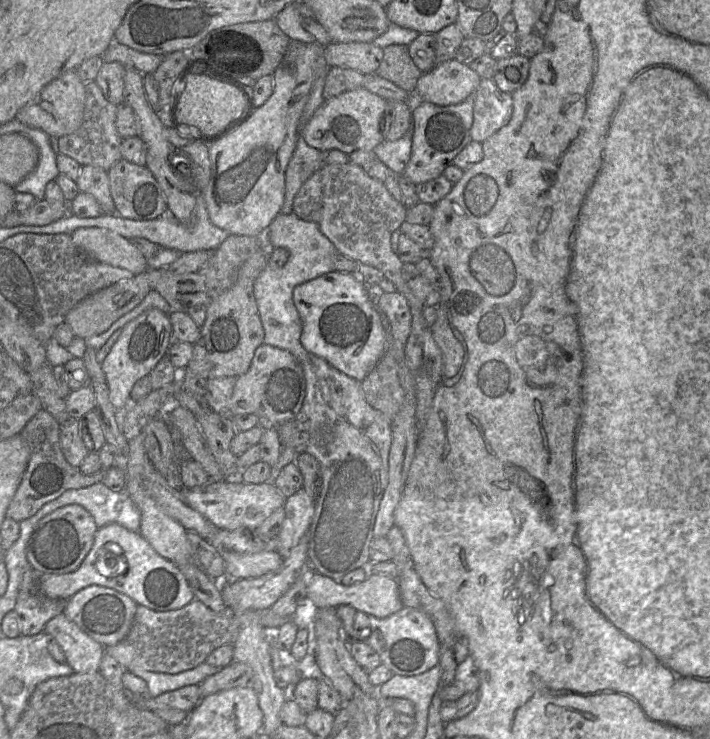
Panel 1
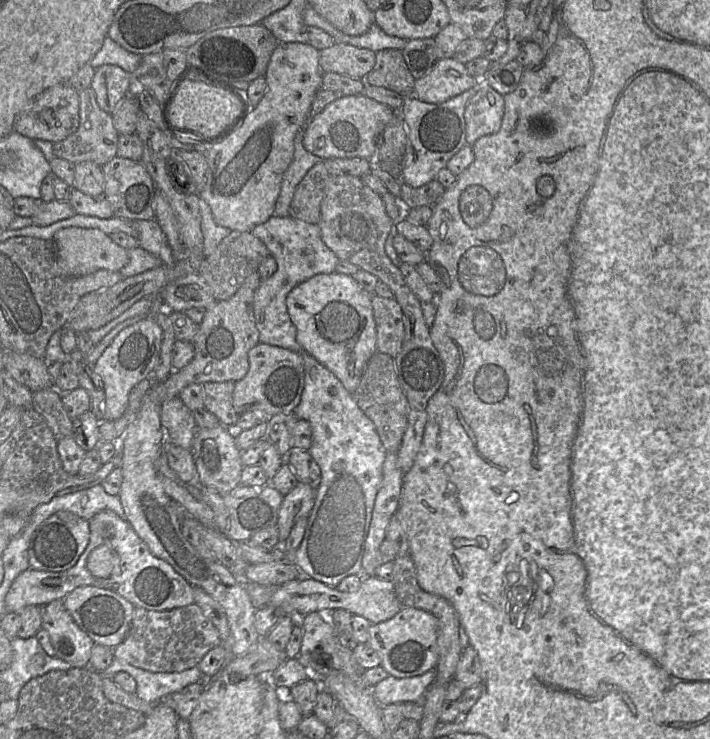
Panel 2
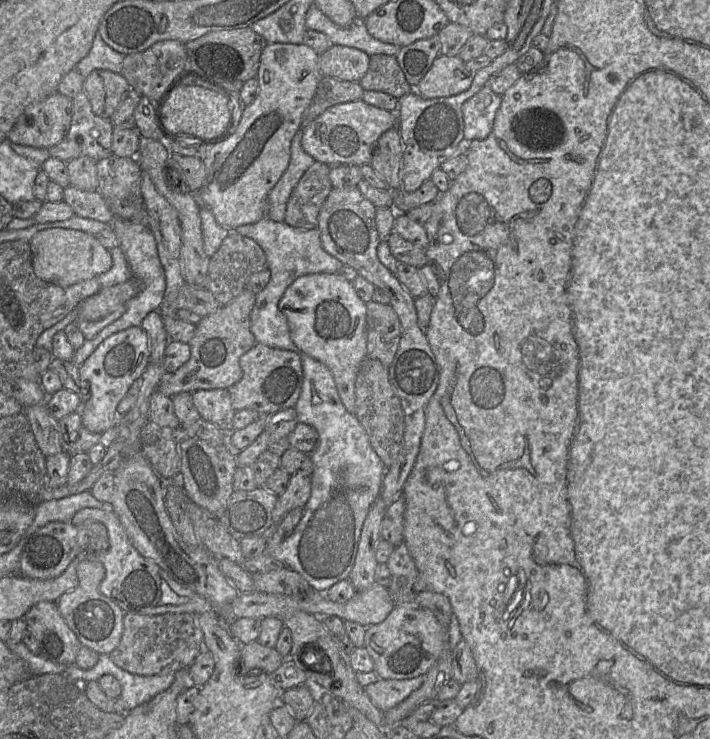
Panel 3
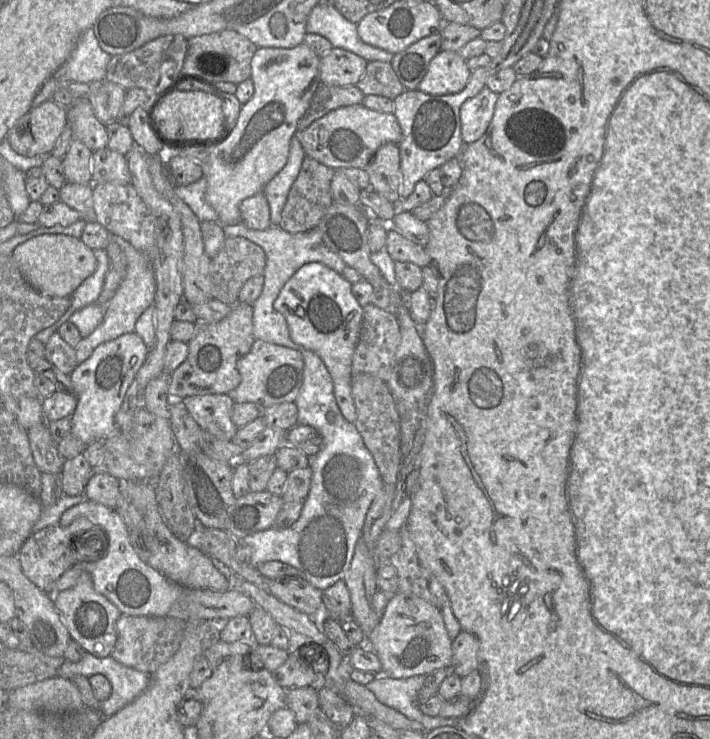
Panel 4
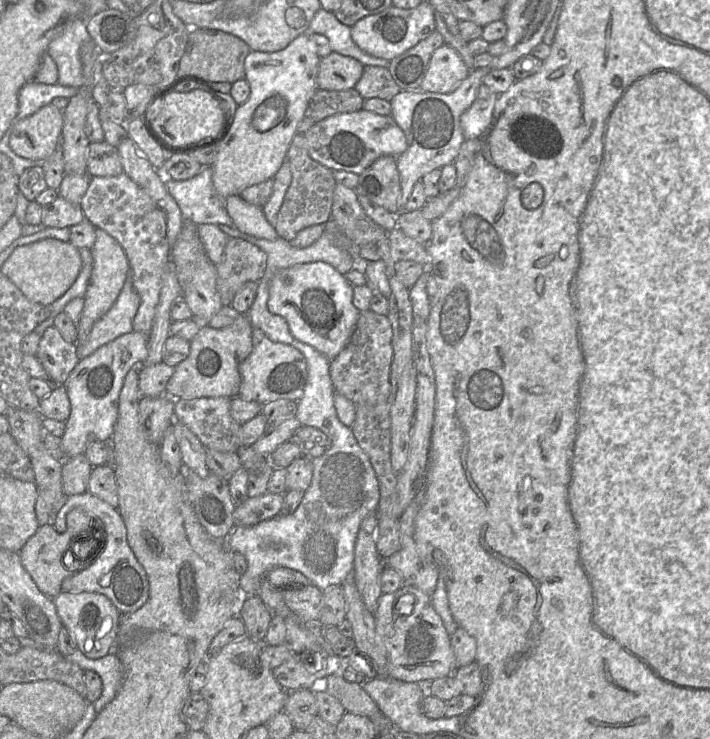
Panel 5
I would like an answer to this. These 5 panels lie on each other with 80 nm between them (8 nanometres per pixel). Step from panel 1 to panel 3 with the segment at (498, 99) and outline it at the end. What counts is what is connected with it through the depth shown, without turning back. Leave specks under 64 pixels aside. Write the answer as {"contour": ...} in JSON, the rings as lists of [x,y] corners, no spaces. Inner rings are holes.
{"contour":[[[484,85],[479,92],[463,103],[462,115],[466,142],[482,140],[489,136],[501,100],[502,96],[493,92],[488,85]]]}

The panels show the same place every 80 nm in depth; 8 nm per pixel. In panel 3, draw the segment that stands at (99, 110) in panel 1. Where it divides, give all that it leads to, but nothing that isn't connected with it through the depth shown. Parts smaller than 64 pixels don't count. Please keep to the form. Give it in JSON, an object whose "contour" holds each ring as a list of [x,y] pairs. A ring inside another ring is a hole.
{"contour":[[[84,91],[73,99],[72,111],[70,128],[59,143],[48,149],[50,156],[67,163],[81,156],[99,161],[112,155],[114,125],[93,112]]]}

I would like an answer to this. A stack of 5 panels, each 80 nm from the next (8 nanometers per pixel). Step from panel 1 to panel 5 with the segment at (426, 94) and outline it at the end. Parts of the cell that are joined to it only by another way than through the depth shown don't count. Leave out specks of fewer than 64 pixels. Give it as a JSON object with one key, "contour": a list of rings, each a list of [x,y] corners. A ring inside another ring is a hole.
{"contour":[[[444,43],[431,55],[420,90],[432,93],[452,92],[467,78],[469,72],[458,53]]]}

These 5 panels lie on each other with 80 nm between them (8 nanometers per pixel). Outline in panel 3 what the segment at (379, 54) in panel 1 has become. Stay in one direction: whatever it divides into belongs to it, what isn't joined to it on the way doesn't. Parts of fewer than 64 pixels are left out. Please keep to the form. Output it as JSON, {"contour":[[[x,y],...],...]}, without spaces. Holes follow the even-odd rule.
{"contour":[[[332,45],[319,55],[322,76],[342,81],[359,82],[369,68],[370,56],[365,52],[342,45]]]}

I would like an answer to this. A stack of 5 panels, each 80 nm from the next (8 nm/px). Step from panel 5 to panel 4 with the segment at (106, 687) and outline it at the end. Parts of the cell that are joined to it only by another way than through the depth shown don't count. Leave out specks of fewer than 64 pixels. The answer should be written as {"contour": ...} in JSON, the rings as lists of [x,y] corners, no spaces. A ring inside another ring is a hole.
{"contour":[[[84,653],[78,662],[65,659],[58,669],[58,675],[66,678],[94,674],[102,674],[111,685],[109,697],[100,701],[98,709],[104,717],[115,714],[139,696],[149,686],[151,675],[117,662],[111,655],[95,657],[89,653]]]}

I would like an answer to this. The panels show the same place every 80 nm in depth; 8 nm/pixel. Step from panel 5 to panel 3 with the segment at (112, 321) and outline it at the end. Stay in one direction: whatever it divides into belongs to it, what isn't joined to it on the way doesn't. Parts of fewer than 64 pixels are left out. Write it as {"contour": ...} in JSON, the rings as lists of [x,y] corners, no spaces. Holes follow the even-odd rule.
{"contour":[[[114,218],[111,227],[118,239],[118,247],[125,255],[132,277],[141,283],[141,289],[125,304],[125,313],[119,319],[106,326],[93,339],[86,340],[83,346],[75,351],[72,361],[78,367],[85,363],[105,339],[130,327],[140,326],[150,312],[159,311],[163,302],[166,289],[165,273],[159,260],[156,240],[150,228],[146,223],[122,218]]]}

